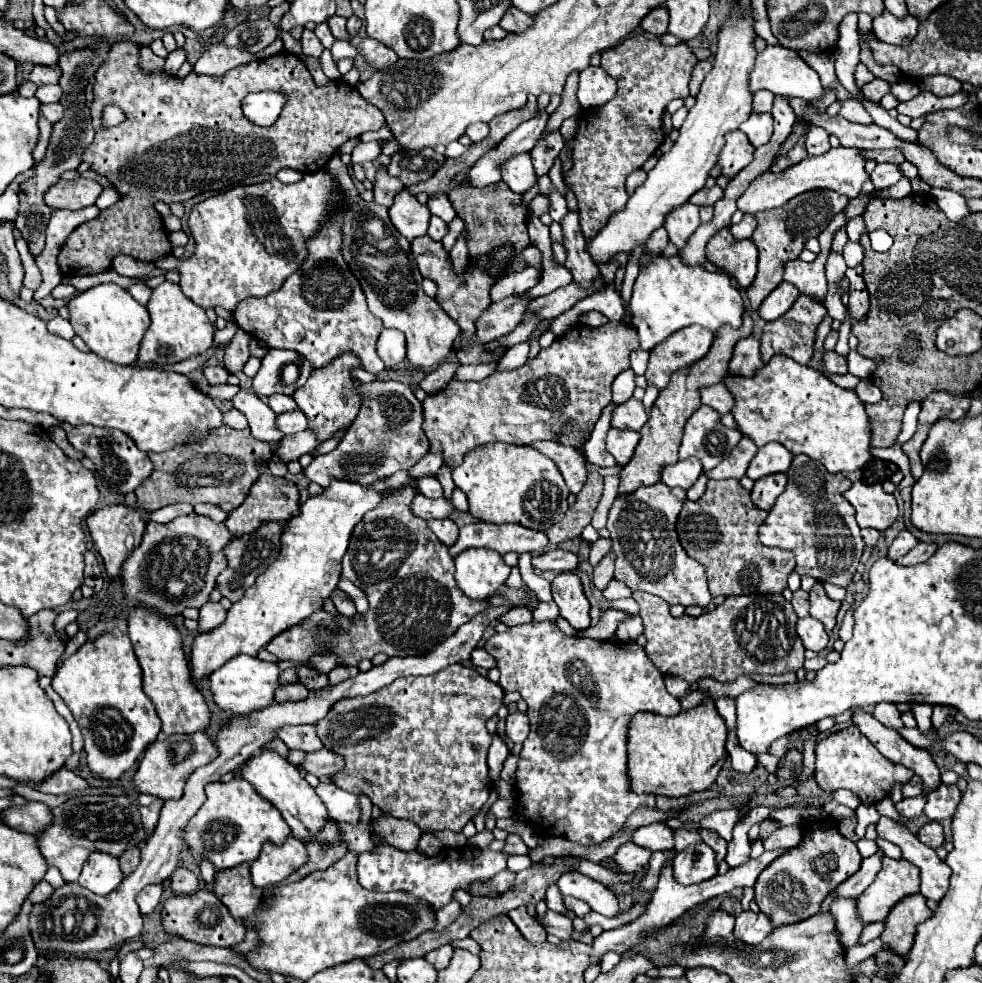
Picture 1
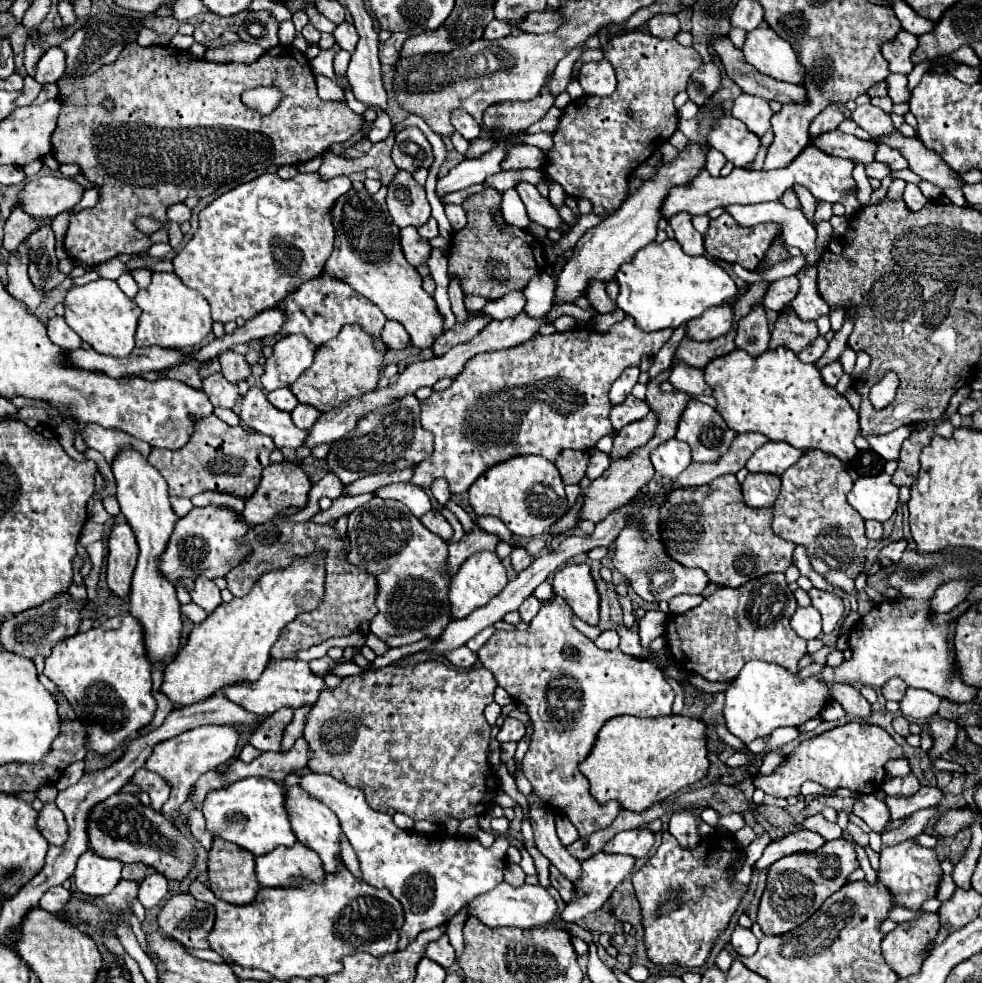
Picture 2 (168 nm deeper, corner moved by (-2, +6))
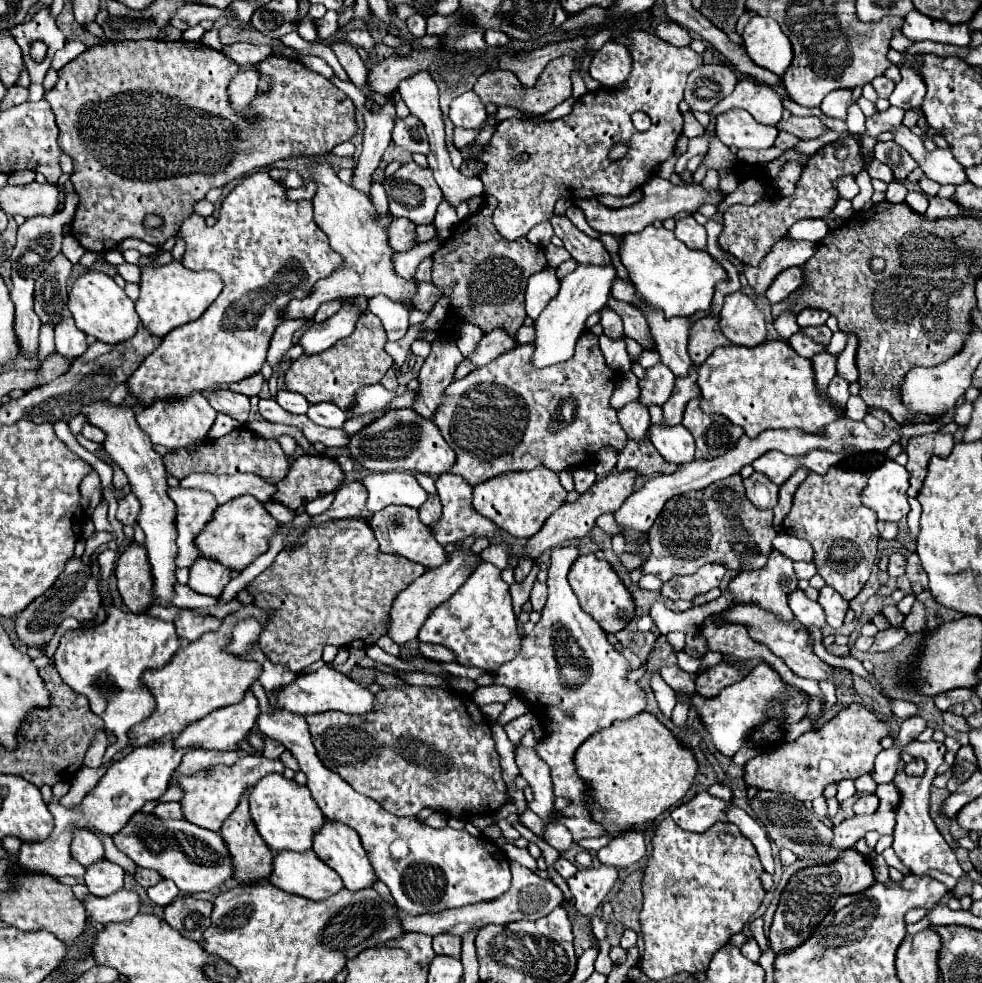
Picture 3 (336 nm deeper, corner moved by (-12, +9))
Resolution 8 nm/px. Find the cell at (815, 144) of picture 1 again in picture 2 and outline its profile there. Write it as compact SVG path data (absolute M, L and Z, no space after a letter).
M828 105L810 123L810 135L820 135L820 133L826 133L826 131L834 131L842 121L844 121L844 113L836 105Z

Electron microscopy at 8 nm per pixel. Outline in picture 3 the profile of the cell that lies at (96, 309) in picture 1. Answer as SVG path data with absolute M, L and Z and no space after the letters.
M90 270L80 278L76 278L68 294L68 308L72 312L72 318L76 320L76 326L82 332L96 336L100 342L106 342L106 344L120 344L130 340L136 334L140 324L134 312L134 302L126 296L124 288L120 288L104 272L96 272L96 270Z

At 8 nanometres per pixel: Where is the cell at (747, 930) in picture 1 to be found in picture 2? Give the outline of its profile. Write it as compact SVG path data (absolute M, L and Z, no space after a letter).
M740 925L734 929L730 945L732 945L734 951L738 951L738 955L742 955L742 957L750 957L750 955L754 955L756 949L758 949L758 941L756 941L754 933L752 933L750 929L740 927Z

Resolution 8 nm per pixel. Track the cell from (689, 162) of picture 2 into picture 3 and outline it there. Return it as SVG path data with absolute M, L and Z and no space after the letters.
M608 262L602 266L578 264L578 268L562 280L562 288L560 288L558 296L550 300L550 304L544 308L540 318L534 322L534 326L536 326L536 352L534 352L532 362L536 364L536 368L552 366L556 362L564 362L564 360L572 358L574 344L576 344L580 332L586 330L584 320L590 314L594 314L606 306L614 278L616 278L616 268L612 262Z

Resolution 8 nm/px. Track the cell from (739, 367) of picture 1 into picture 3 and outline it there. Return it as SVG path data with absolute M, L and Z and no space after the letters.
M782 238L776 246L772 246L768 256L756 268L756 284L752 284L754 294L764 296L782 270L792 268L796 264L802 266L814 254L814 250L816 244L812 242L788 242L786 238Z

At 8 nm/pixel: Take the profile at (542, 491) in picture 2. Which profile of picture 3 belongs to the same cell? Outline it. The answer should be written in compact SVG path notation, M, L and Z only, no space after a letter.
M538 466L530 472L506 472L474 486L472 504L476 512L498 524L502 530L516 538L532 538L564 502L568 492L562 488L558 472Z

